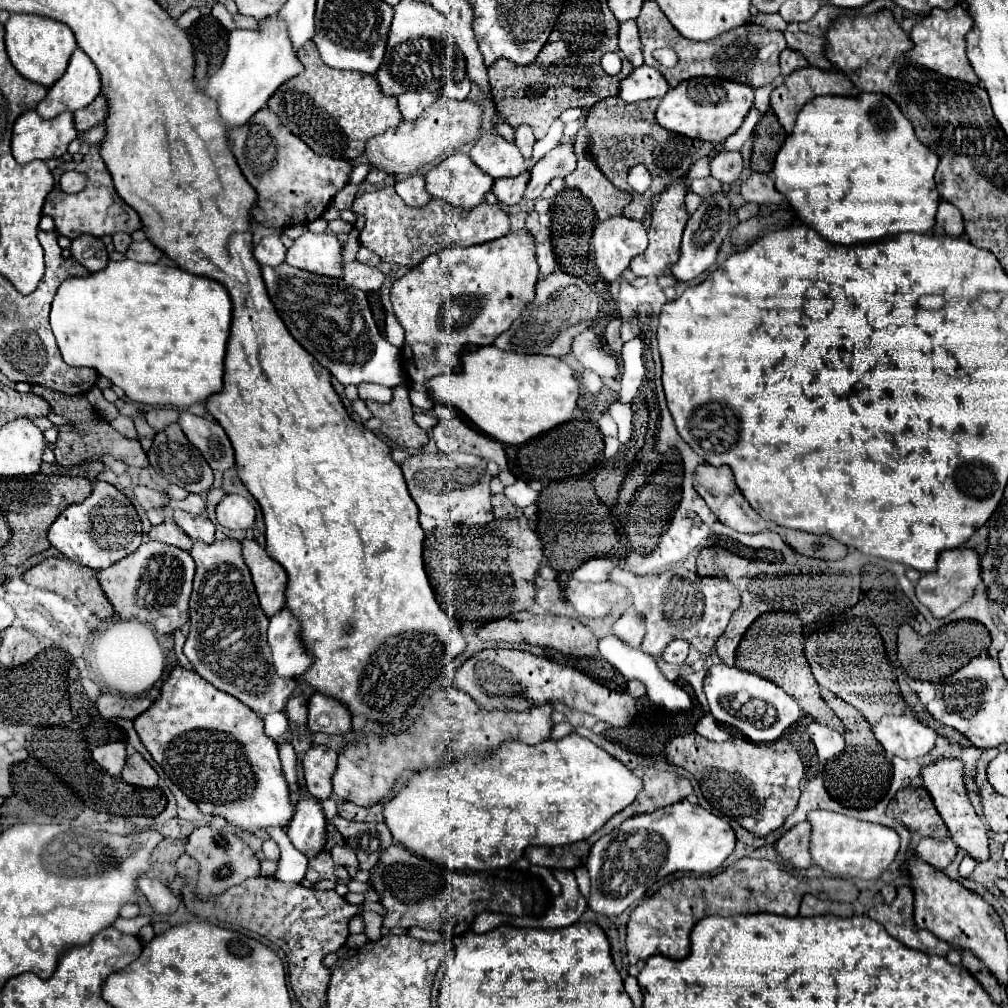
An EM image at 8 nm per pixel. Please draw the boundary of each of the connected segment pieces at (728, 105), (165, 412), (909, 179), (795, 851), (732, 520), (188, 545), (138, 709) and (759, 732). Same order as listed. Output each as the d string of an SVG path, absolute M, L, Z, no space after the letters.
M704 76L690 78L666 92L666 96L660 100L660 106L656 110L656 120L670 132L720 144L742 126L752 104L754 104L754 90L746 84L722 78L704 78Z
M154 408L154 410L146 412L146 420L156 432L160 432L166 426L170 426L172 422L176 422L178 416L180 416L180 412L172 410L172 408Z
M878 92L856 96L818 96L802 106L792 134L786 138L774 162L776 188L788 198L802 222L818 230L834 244L856 244L896 236L902 232L926 234L934 228L940 194L934 172L938 156L918 142L914 126L900 112L894 100Z
M800 822L784 836L780 836L774 848L784 860L790 860L796 868L810 868L812 858L808 844L810 844L810 822Z
M698 466L694 472L694 490L704 498L722 524L738 532L754 532L754 528L762 528L762 518L754 514L744 494L738 490L730 466Z
M164 522L160 526L152 526L150 534L148 534L152 540L160 540L160 542L166 542L166 544L174 544L182 550L192 550L192 540L188 538L188 534L178 528L174 522Z
M100 694L96 700L96 708L100 716L106 720L112 720L112 718L134 720L144 710L148 710L150 704L152 704L150 698L122 698L114 694Z
M724 662L714 664L704 676L704 694L708 698L710 712L718 722L738 728L748 740L756 744L776 742L784 730L802 716L802 710L794 698L788 696L782 688L774 686L774 682L744 672L736 666L726 666Z

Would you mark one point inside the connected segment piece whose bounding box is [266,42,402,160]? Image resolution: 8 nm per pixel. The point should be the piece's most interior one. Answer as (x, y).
(335, 112)

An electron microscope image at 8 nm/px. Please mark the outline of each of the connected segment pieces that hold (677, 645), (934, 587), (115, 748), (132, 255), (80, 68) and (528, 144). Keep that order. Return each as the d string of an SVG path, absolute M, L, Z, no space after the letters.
M672 640L670 646L666 646L662 658L670 664L682 664L688 656L688 648L690 648L690 644L686 640Z
M970 548L944 550L938 558L938 570L924 574L916 584L916 596L932 612L934 618L944 618L974 596L974 590L982 584L980 574L982 566L980 566L980 554L976 550Z
M112 742L112 744L92 748L92 756L106 772L110 772L112 776L120 776L128 754L124 742Z
M148 240L132 242L128 252L126 252L126 258L136 260L136 262L158 262L160 256L162 256L162 252Z
M76 48L64 76L48 88L48 94L38 102L36 112L50 120L62 112L74 112L88 106L100 94L100 76L94 62Z
M522 124L522 126L516 128L516 132L514 132L514 144L520 148L522 154L532 154L534 142L536 142L534 134L532 134L532 130L526 124Z

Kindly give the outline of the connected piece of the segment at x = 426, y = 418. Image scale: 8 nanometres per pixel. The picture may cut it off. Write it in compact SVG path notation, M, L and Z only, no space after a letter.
M418 412L418 414L414 416L414 422L416 422L416 424L418 424L418 426L424 430L432 430L432 426L434 426L438 420L436 420L436 416L434 416L434 414Z

